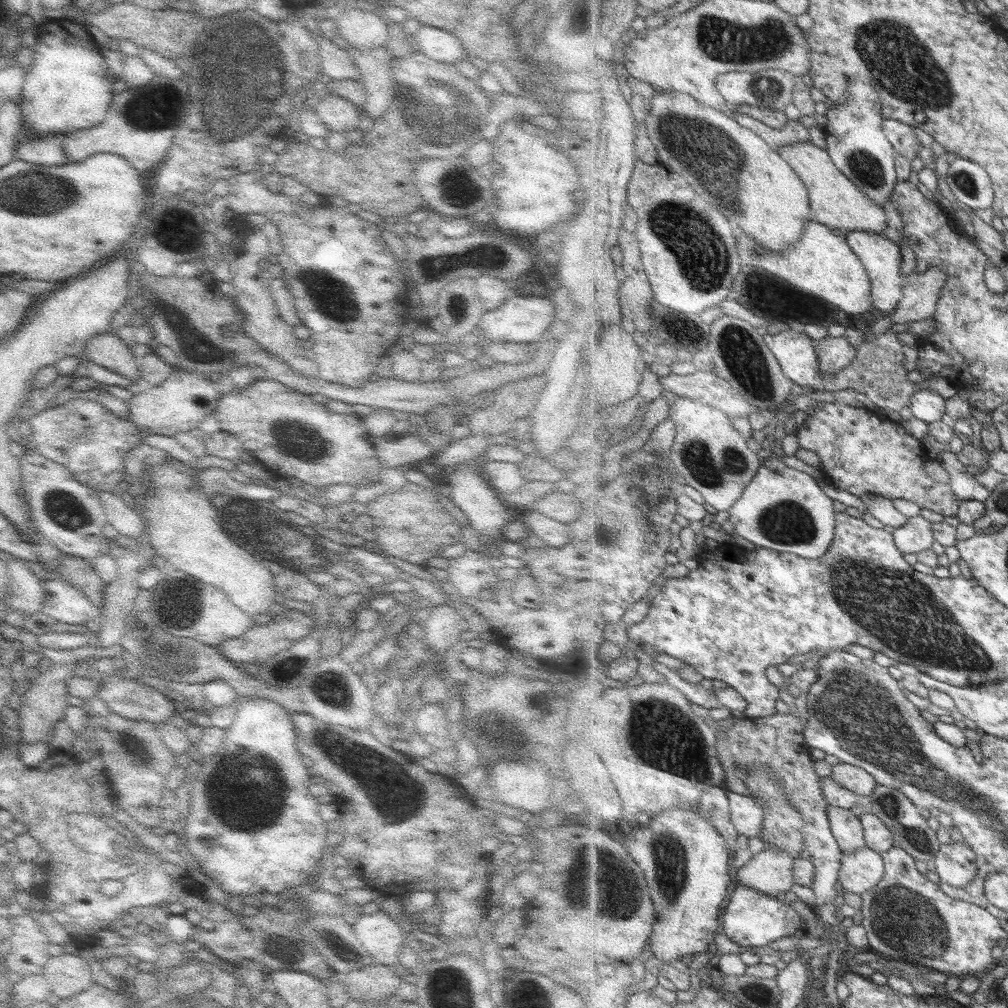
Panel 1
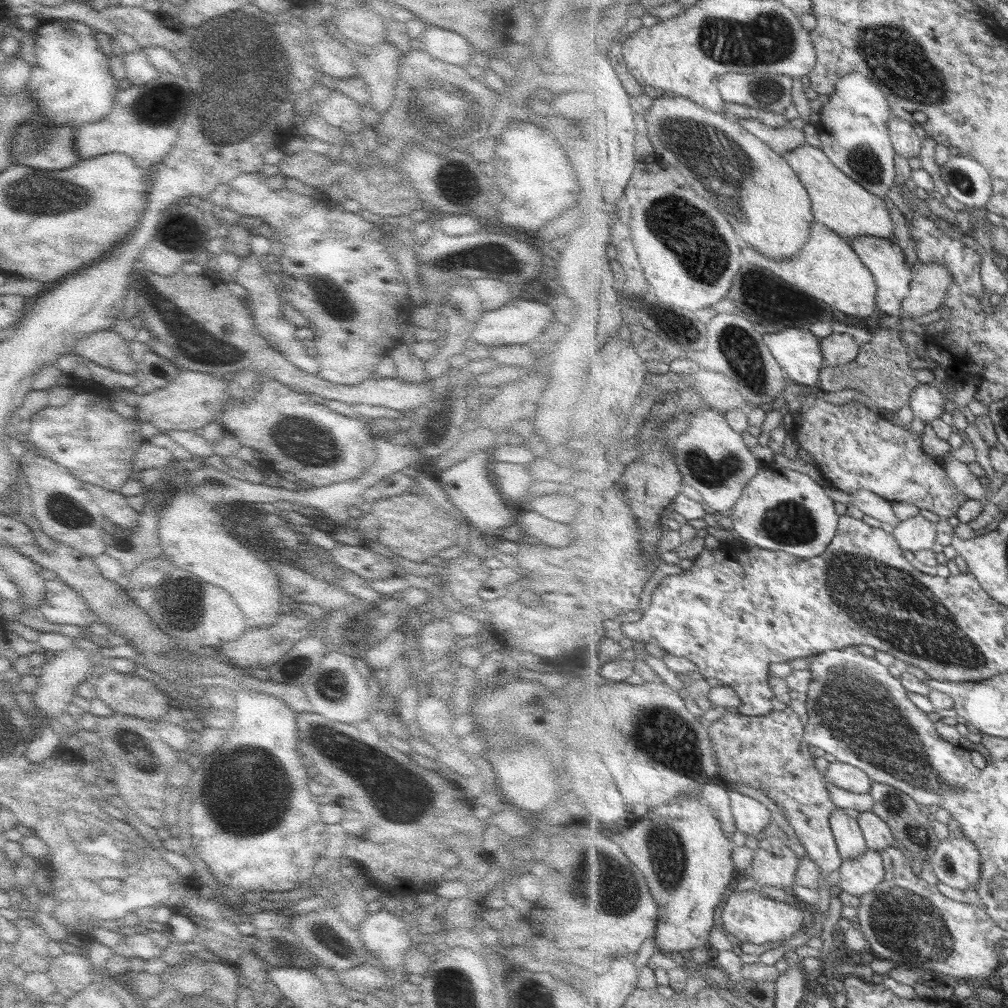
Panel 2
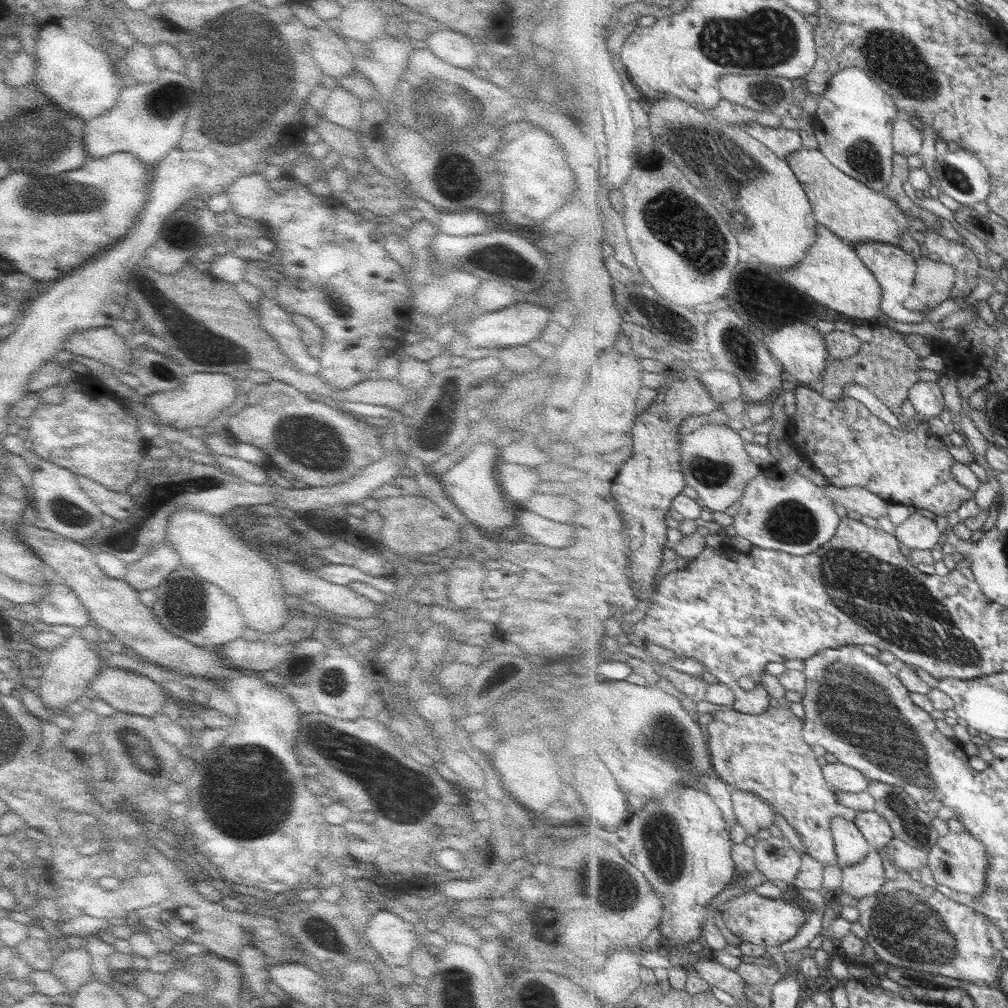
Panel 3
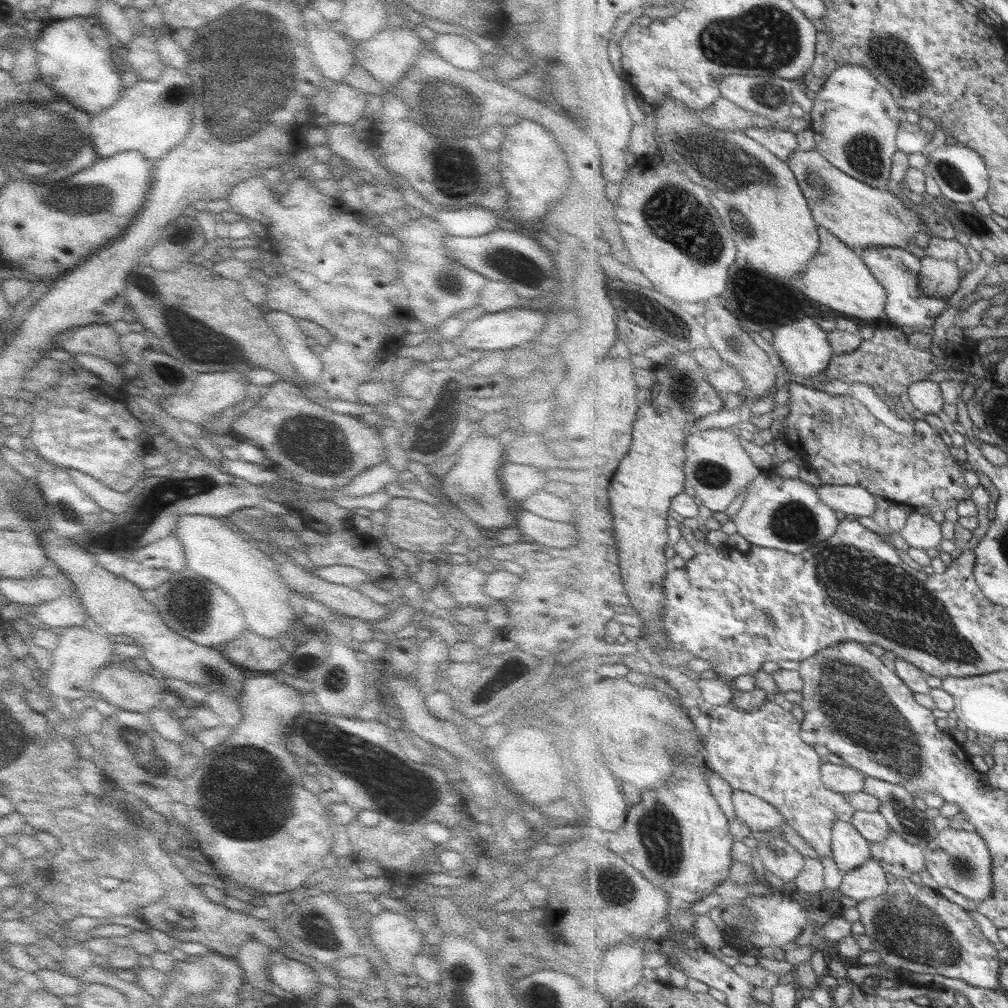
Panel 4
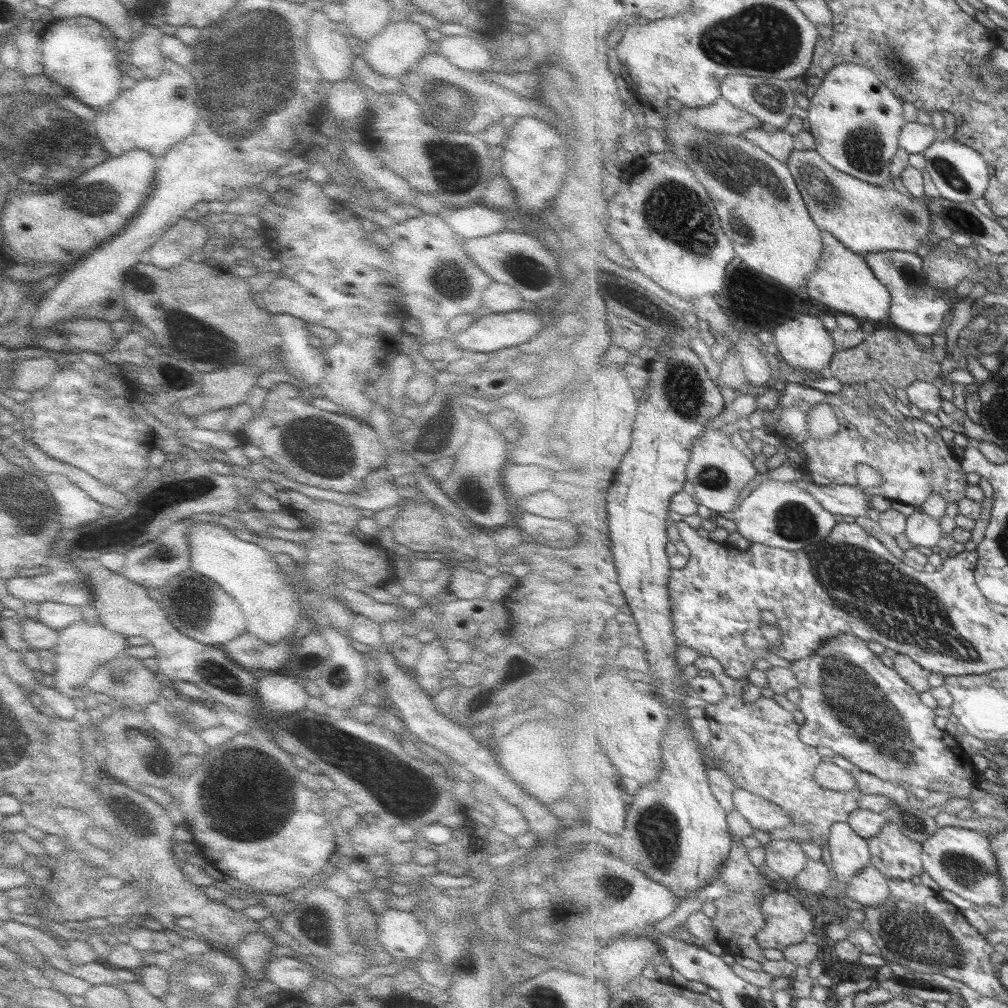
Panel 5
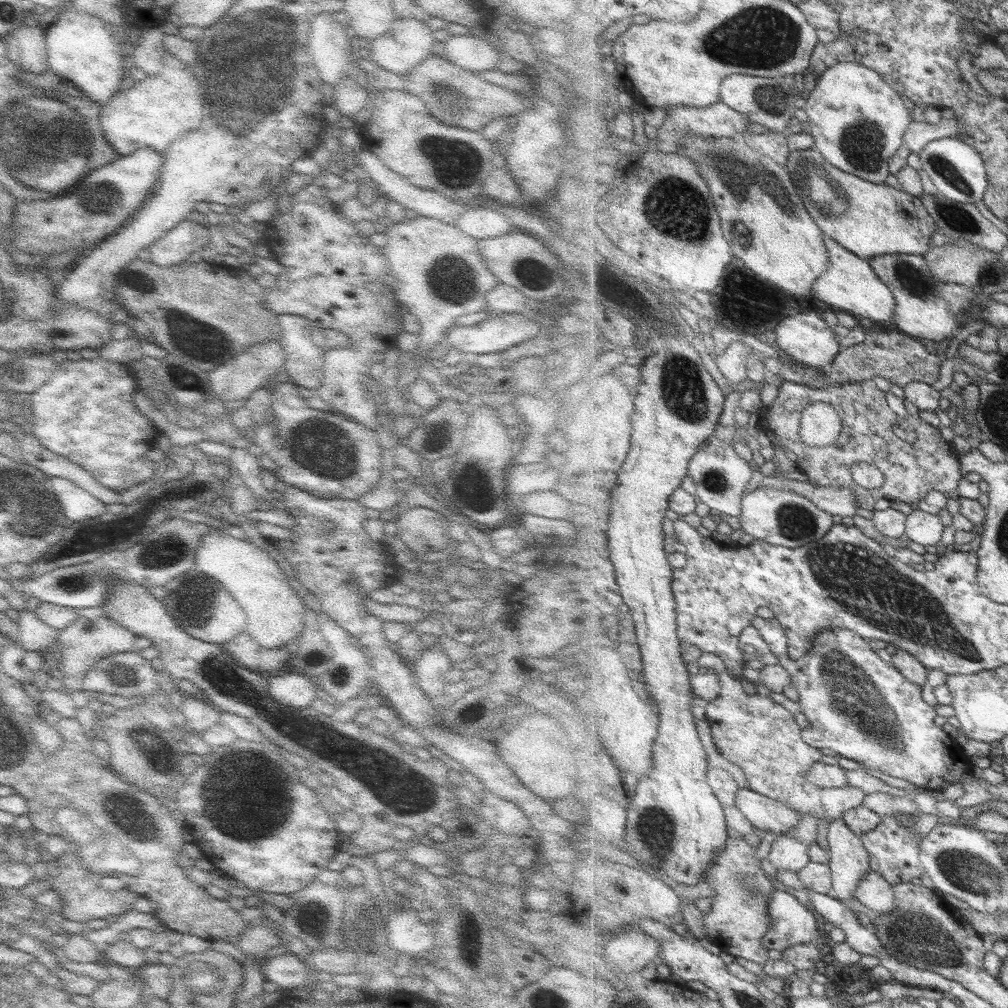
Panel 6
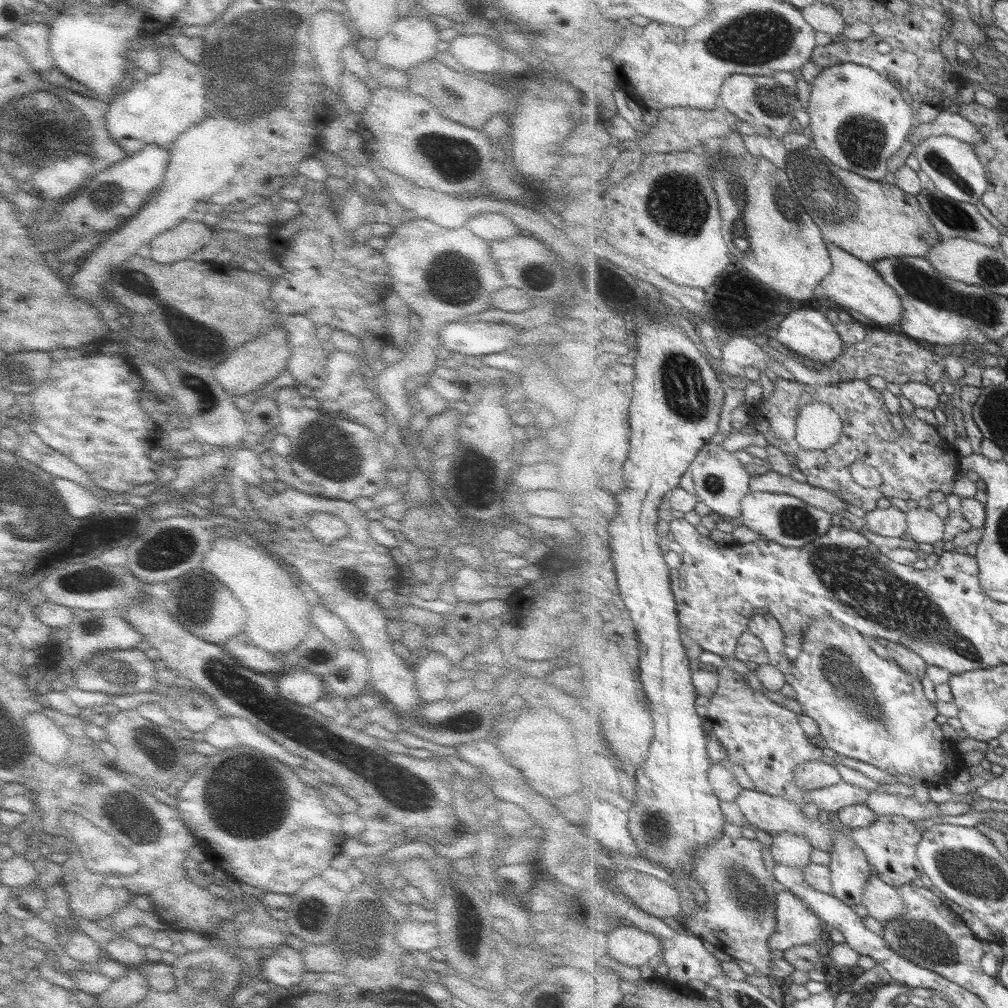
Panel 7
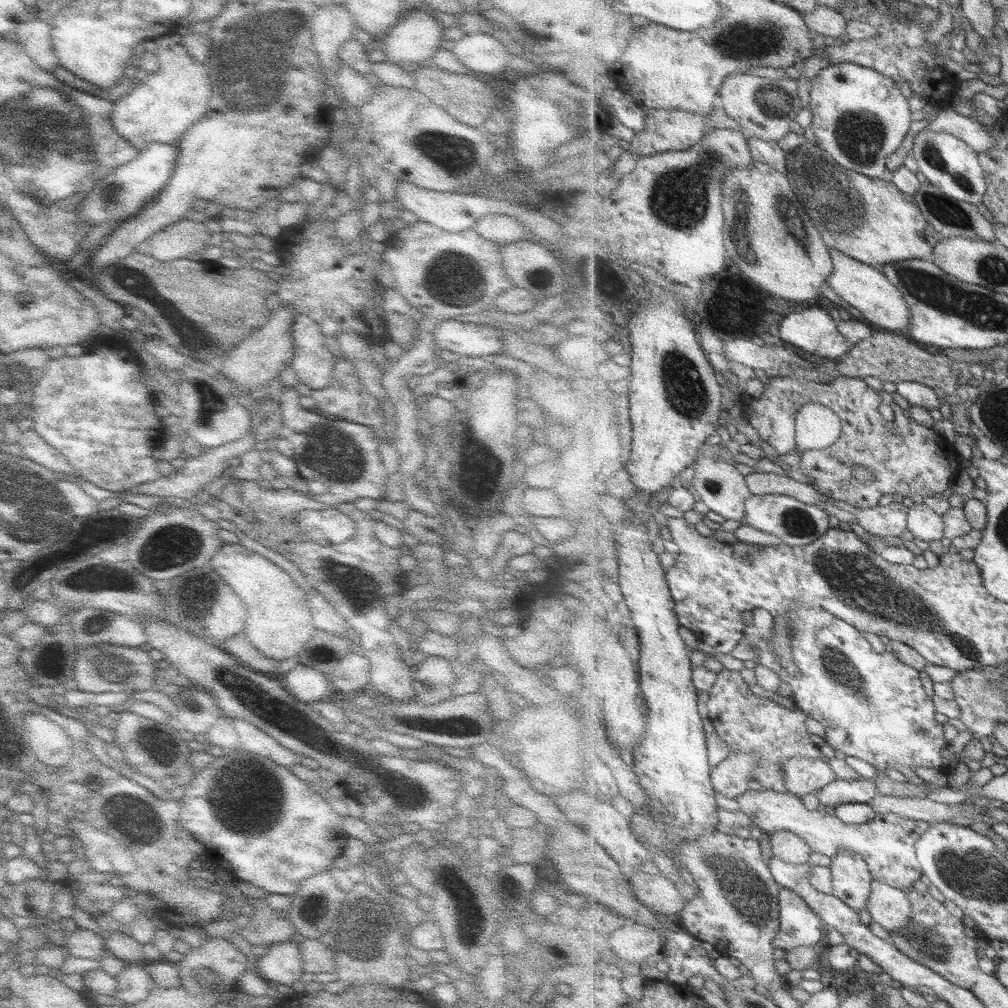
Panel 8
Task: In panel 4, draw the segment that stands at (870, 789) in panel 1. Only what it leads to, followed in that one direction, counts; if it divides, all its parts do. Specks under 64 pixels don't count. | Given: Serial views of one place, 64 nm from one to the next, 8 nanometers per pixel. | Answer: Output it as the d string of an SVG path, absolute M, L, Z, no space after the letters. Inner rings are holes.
M823 764L821 766L822 781L829 790L839 794L852 795L864 790L866 776L849 766L837 766L835 764Z

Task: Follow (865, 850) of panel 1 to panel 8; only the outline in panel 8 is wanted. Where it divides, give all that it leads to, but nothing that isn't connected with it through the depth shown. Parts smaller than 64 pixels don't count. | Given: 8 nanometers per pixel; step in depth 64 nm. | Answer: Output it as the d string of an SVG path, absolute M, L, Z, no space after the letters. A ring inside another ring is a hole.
M881 881L872 882L872 893L869 894L866 910L870 913L871 920L878 922L889 933L908 929L912 907L913 903L904 890Z

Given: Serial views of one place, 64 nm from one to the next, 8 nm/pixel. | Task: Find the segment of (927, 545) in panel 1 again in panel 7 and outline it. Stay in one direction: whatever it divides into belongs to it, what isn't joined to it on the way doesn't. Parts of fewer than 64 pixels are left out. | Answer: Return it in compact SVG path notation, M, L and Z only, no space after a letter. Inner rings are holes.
M918 506L907 512L908 534L919 544L935 544L943 540L945 521L935 510Z

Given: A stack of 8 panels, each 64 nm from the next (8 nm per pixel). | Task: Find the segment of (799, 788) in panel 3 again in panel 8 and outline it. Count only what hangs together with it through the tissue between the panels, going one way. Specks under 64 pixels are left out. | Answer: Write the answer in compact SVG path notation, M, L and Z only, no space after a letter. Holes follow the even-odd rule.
M723 669L718 672L717 681L710 691L710 698L708 701L709 718L715 724L717 734L728 743L728 748L732 754L738 752L756 752L759 754L757 758L756 769L752 772L752 778L767 790L775 790L777 792L790 792L785 784L785 774L783 774L783 765L796 757L809 757L813 759L820 759L820 747L811 742L811 734L807 732L805 727L805 720L810 716L805 714L800 708L797 710L789 710L782 705L761 698L755 694L754 689L749 688L743 680L743 676L739 671L732 671ZM853 779L848 783L834 783L817 792L820 807L829 811L845 803L869 803L879 793L875 779Z

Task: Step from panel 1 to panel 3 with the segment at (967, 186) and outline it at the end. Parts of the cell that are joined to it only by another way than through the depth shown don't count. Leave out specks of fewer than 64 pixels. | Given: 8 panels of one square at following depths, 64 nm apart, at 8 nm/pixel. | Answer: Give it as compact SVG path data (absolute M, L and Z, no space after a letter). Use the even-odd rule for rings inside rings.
M959 149L936 158L934 172L940 191L962 206L987 202L992 194L992 176L971 151Z

